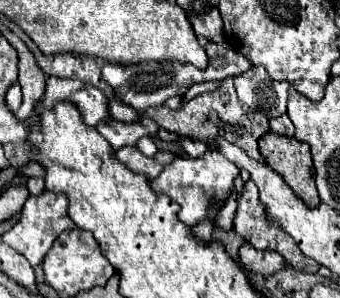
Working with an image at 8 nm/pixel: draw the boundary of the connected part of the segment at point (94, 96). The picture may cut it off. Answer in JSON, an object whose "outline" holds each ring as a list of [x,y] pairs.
{"outline":[[[48,77],[42,107],[50,109],[50,105],[56,105],[58,101],[68,101],[76,109],[80,109],[82,121],[90,127],[110,117],[108,113],[108,99],[100,89],[96,89],[90,83],[78,81],[78,79],[60,79],[60,77]]]}

